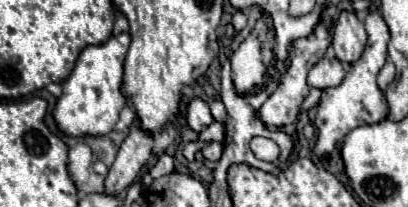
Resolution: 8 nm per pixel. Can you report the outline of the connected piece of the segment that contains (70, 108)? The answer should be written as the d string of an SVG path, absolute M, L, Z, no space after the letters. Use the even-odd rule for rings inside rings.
M127 32L119 36L111 36L105 44L87 46L69 74L69 78L61 84L63 94L55 104L53 118L57 128L65 136L105 136L113 130L119 120L119 112L125 106L125 96L121 94L121 78L123 78L123 60L131 46L131 36Z

